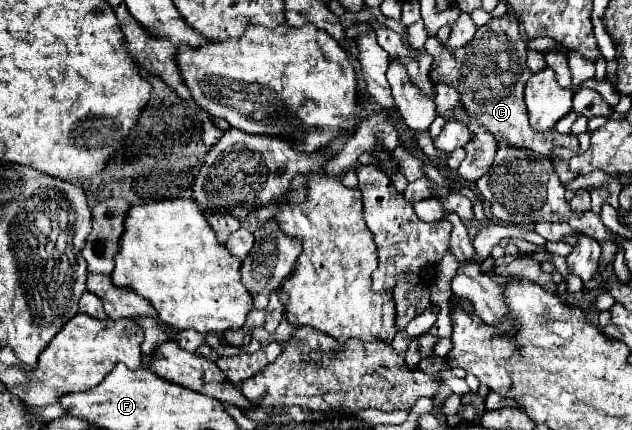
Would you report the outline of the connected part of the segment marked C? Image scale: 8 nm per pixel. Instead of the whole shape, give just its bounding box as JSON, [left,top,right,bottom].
[425,16,577,156]

